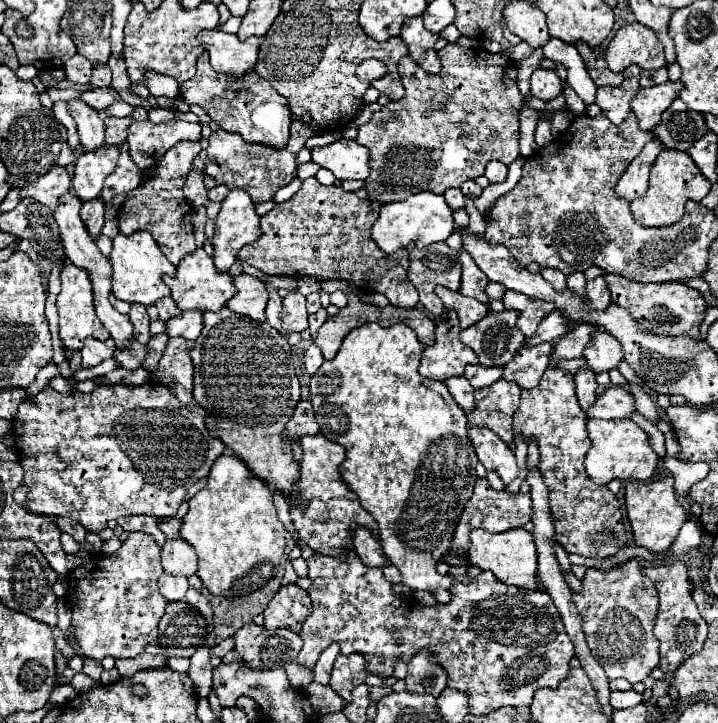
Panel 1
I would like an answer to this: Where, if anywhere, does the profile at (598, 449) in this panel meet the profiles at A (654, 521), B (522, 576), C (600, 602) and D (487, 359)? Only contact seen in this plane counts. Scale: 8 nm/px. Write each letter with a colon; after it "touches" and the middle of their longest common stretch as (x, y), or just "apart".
A: touches (639, 480)
B: apart
C: apart
D: apart

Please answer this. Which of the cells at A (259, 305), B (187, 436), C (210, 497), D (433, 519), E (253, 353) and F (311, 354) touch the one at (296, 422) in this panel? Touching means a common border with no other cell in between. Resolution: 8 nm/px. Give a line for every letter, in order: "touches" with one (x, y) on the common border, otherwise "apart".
A: apart
B: apart
C: apart
D: touches (314, 415)
E: touches (288, 437)
F: apart

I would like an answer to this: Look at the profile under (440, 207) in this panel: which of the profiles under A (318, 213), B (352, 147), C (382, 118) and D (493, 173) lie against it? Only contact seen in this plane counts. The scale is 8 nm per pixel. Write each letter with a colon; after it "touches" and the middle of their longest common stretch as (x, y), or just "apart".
A: touches (375, 241)
B: apart
C: touches (412, 194)
D: apart

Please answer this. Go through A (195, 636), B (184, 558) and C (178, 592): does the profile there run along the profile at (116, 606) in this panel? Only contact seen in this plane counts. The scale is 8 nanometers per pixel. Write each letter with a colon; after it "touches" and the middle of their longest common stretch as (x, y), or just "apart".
A: touches (158, 622)
B: touches (160, 560)
C: touches (160, 591)

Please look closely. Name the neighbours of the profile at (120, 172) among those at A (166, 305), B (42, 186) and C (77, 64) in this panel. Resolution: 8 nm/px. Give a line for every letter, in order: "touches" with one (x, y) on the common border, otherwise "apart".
A: apart
B: apart
C: apart

